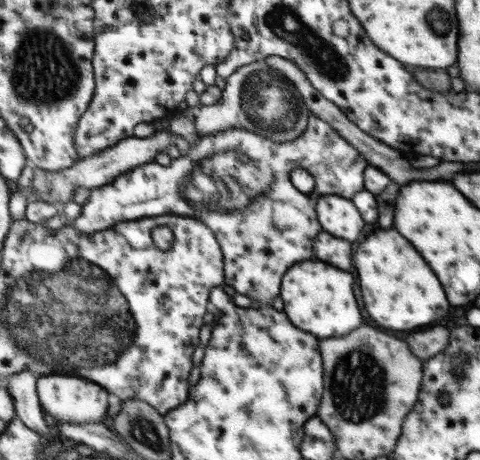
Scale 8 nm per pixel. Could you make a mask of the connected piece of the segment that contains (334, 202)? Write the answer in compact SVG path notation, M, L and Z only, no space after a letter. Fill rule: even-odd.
M326 195L320 197L316 203L316 212L322 228L344 240L358 240L366 228L358 208L346 200L336 195Z

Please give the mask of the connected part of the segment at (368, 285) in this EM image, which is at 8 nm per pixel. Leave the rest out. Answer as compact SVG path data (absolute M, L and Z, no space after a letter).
M394 228L376 230L354 252L354 266L362 286L368 316L388 330L414 330L430 326L450 310L442 284L414 246Z

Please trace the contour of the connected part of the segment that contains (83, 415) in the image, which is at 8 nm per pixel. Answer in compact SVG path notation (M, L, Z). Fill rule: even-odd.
M52 374L37 378L37 395L43 412L49 421L73 422L84 424L85 422L102 422L109 424L108 412L109 391L96 382L78 376L66 376L66 374Z

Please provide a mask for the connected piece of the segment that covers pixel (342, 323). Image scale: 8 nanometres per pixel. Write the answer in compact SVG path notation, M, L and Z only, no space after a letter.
M308 260L292 266L282 278L280 296L284 300L283 312L290 322L316 338L344 336L362 324L362 312L352 292L352 276L330 264Z

